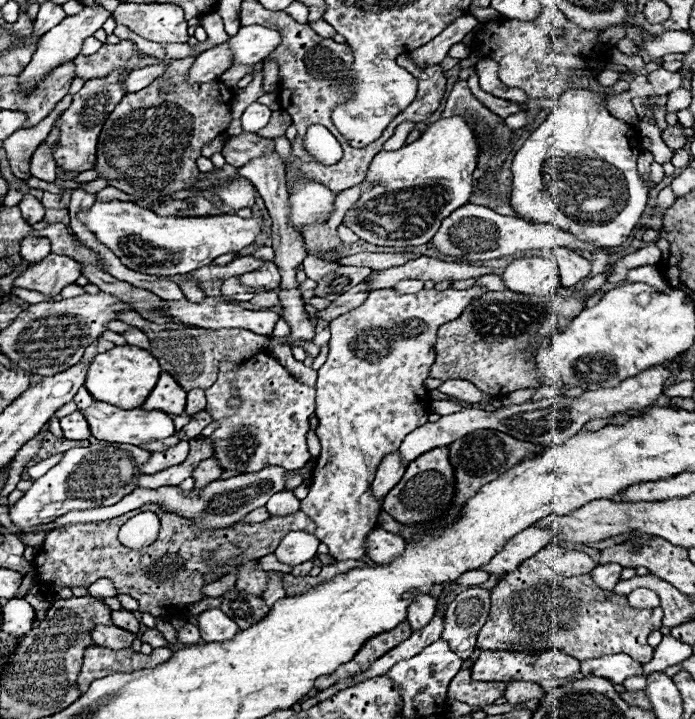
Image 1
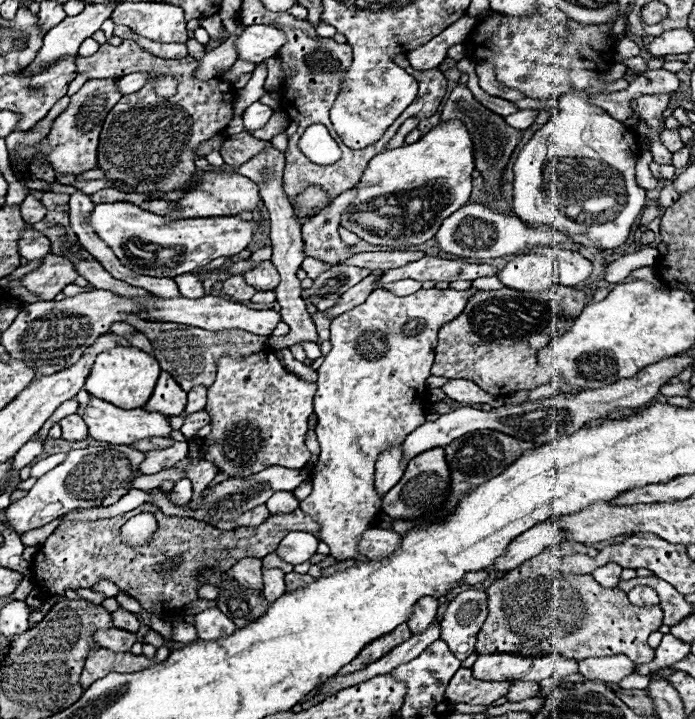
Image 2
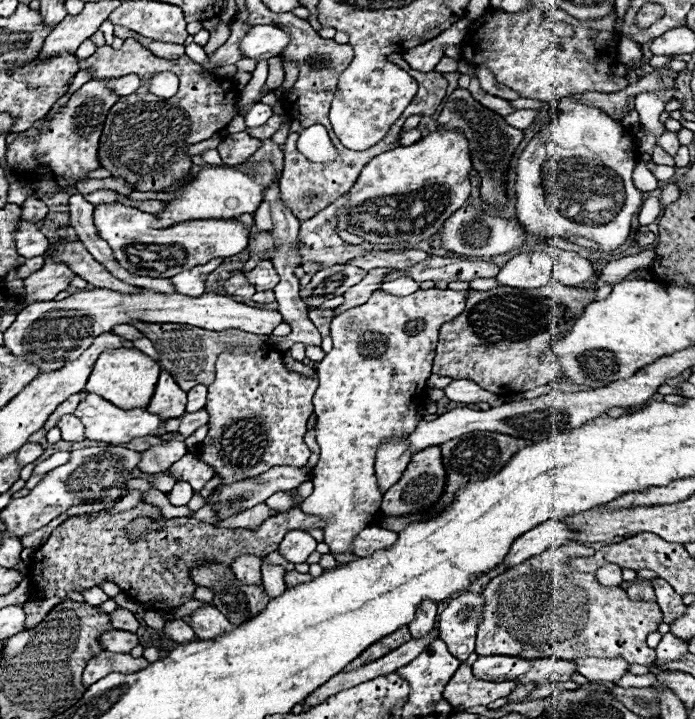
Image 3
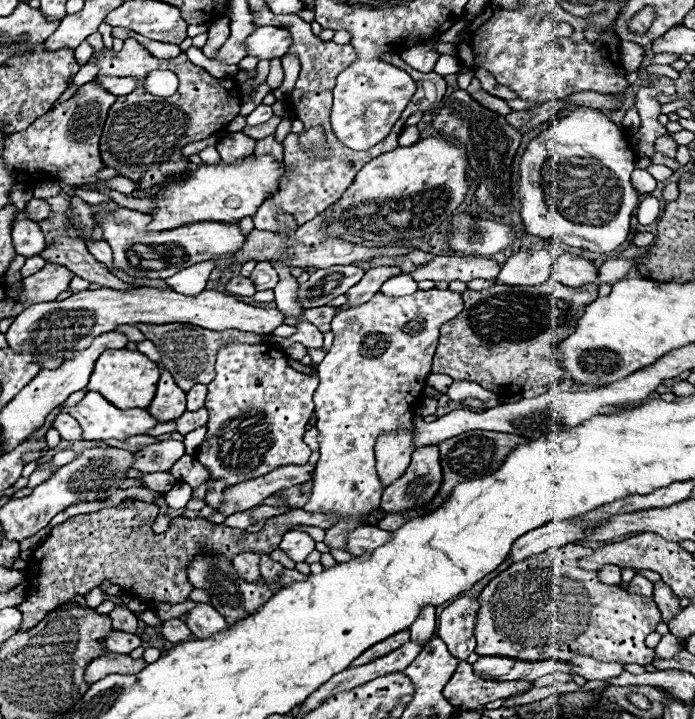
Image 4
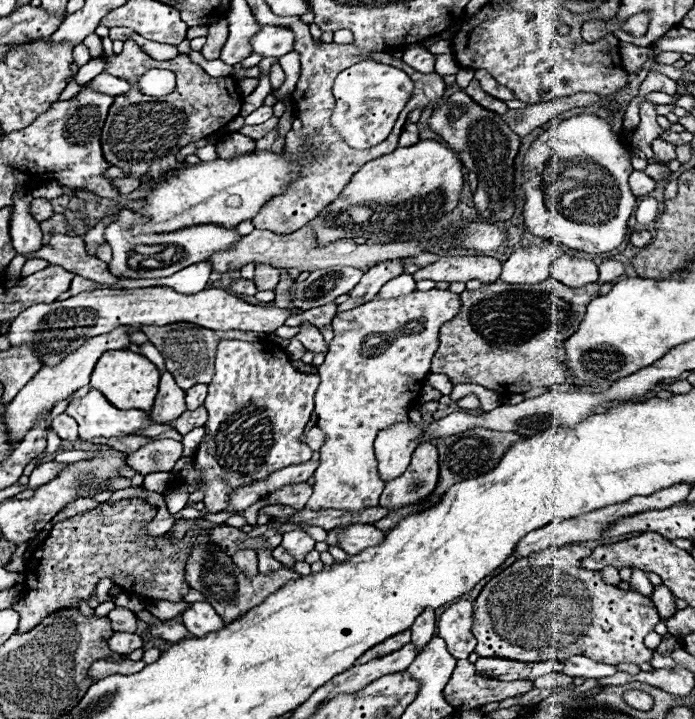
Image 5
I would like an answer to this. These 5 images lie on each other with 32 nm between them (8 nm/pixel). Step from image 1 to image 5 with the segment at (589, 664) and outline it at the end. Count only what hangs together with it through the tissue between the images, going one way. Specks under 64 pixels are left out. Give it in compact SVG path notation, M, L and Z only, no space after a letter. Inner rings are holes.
M572 656L568 660L562 662L564 664L564 670L562 674L568 674L572 678L576 676L582 676L586 680L594 678L594 680L600 680L600 678L608 678L608 676L614 676L618 672L618 666L616 664L602 664L602 662L594 662L586 656Z

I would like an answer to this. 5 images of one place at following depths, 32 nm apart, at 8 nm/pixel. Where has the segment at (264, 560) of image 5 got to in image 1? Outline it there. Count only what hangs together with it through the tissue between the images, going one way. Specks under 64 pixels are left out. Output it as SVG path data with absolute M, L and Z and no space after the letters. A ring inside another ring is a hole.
M266 572L268 574L268 588L266 588L266 592L264 592L264 602L268 602L268 606L272 608L278 600L282 600L284 596L286 596L286 592L284 592L284 588L282 588L282 584L280 584L280 576L278 576L278 572Z

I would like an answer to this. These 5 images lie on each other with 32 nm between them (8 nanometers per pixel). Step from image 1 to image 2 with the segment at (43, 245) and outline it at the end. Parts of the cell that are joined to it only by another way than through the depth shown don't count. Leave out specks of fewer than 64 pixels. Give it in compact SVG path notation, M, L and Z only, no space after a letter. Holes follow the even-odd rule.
M28 224L28 230L20 236L18 246L20 246L20 256L26 260L44 258L50 252L50 240L42 236L38 230L34 230L30 224Z

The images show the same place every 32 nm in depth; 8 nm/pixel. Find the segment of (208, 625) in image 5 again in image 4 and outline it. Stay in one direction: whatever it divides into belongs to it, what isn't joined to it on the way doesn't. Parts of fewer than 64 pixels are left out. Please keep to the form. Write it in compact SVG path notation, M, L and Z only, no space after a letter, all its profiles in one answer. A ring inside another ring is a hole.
M198 604L194 610L190 610L186 614L186 624L196 638L210 638L212 634L230 628L224 616L218 610L214 610L210 604Z

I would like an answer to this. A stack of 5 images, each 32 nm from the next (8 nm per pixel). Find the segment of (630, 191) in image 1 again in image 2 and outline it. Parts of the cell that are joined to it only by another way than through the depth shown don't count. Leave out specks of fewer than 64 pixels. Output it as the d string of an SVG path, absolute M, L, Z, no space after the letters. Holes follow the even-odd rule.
M568 92L568 94L560 96L558 108L554 110L550 122L544 124L540 130L536 130L534 136L526 142L526 146L518 152L516 162L514 162L514 196L512 196L512 208L514 208L516 216L520 220L524 220L526 224L530 224L530 226L552 226L552 228L556 228L556 230L572 236L572 240L576 240L578 244L592 246L592 248L598 248L598 250L610 250L610 248L618 248L618 246L622 246L626 242L626 238L630 236L632 224L638 220L638 216L642 214L642 210L646 206L646 190L640 188L638 182L636 182L636 158L640 154L640 142L638 142L638 136L634 132L630 132L628 126L624 126L622 122L614 120L600 106L594 106L588 96L590 96L588 92ZM552 158L590 158L590 160L552 160Z

